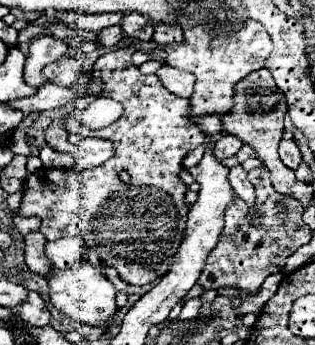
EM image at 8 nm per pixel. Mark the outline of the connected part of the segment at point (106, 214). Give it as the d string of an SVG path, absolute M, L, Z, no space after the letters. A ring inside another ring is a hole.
M119 47L105 55L101 55L93 65L93 75L103 83L103 91L97 97L111 97L123 105L123 115L111 123L105 129L93 131L93 129L81 129L81 135L105 135L109 141L115 143L115 157L91 171L77 171L73 169L49 168L46 171L31 173L25 179L23 191L23 205L21 215L41 217L41 231L47 241L55 241L61 237L81 237L85 241L85 247L91 247L99 253L99 259L105 265L111 265L117 269L119 277L129 285L149 285L161 279L175 257L177 247L183 241L185 221L189 207L185 205L185 193L187 187L179 179L179 173L183 169L183 159L189 151L199 147L205 141L203 131L199 131L197 125L189 123L187 107L189 101L181 99L173 93L169 93L157 75L143 75L139 67L133 65L131 55L137 51L137 47ZM127 171L131 175L131 183L123 183L119 179L119 173Z

